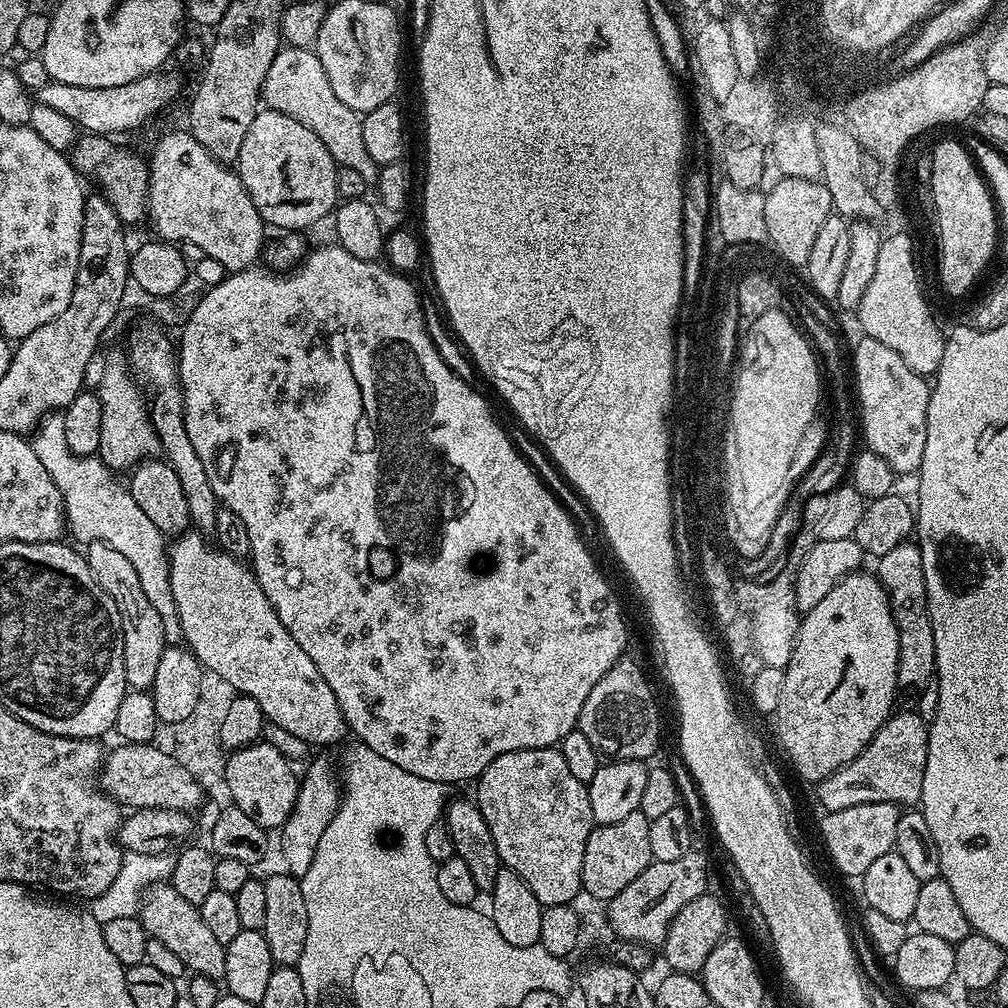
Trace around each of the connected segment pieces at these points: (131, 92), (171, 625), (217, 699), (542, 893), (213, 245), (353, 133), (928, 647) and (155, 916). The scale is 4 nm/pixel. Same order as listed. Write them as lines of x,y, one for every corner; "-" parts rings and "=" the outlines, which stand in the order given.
166,70
143,76
134,82
126,82
126,86
102,86
87,88
86,86
66,86
66,82
53,80
43,84
34,93
35,103
51,106
59,110
65,118
70,118
77,129
93,136
111,137
112,132
132,132
143,124
148,124
163,108
168,108
176,100
180,92
180,80
170,76
=
63,415
45,416
39,428
35,429
30,443
34,454
38,454
38,459
42,461
42,466
46,466
46,474
54,478
54,486
58,486
62,494
66,528
70,536
72,532
71,539
84,540
83,542
101,540
124,555
138,573
142,590
146,593
146,598
150,598
150,606
154,606
154,610
158,610
162,618
165,641
169,645
179,645
182,640
180,619
170,588
164,533
158,530
158,526
154,526
154,522
150,522
150,518
146,518
138,502
134,502
134,498
128,493
127,487
121,481
120,484
116,481
117,473
107,468
99,455
76,456
70,446
66,446
=
203,669
195,709
173,729
176,744
176,748
174,747
172,752
173,755
186,769
193,769
193,776
202,786
207,801
210,804
212,802
215,805
214,808
218,810
234,806
233,794
230,791
230,784
225,772
227,757
224,755
220,738
223,719
226,718
227,710
237,695
226,678
221,678
214,671
=
559,747
523,748
502,754
482,770
474,787
476,805
482,810
482,818
486,818
486,826
490,826
501,865
514,870
514,874
534,890
534,898
538,898
544,908
572,904
575,896
582,892
582,858
586,854
586,838
590,838
594,821
588,786
570,774
=
187,130
166,133
150,155
147,219
150,224
152,220
152,228
160,235
157,237
161,241
193,244
194,247
201,248
199,251
203,255
214,258
228,274
253,267
259,261
256,260
259,256
261,259
266,244
264,219
258,214
246,186
241,182
239,171
213,158
206,146
202,146
202,142
194,139
=
281,47
264,79
262,100
271,111
286,114
294,118
294,122
302,122
302,126
314,130
314,134
322,138
322,146
330,150
340,168
358,170
362,178
375,181
378,165
372,160
363,141
361,113
350,110
350,106
334,94
330,78
326,78
326,70
322,70
322,62
312,48
=
905,542
894,546
875,561
874,575
888,591
892,617
898,630
898,682
897,689
911,698
917,698
926,690
927,683
936,674
934,630
928,617
926,574
922,574
922,554
919,543
=
171,883
153,885
145,893
140,903
138,919
151,939
163,942
172,953
182,958
189,973
209,976
214,981
223,977
226,970
225,945
220,944
218,938
214,938
214,933
206,927
199,907
186,902
186,898
182,898
182,894
178,894

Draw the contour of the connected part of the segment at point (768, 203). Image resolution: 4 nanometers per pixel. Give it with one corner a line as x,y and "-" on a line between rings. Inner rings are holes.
785,176
783,180
765,195
766,230
768,243
785,258
788,266
807,265
810,249
818,235
822,222
833,215
830,190
819,179

